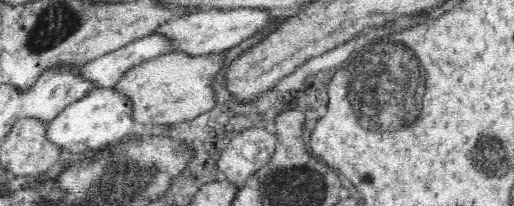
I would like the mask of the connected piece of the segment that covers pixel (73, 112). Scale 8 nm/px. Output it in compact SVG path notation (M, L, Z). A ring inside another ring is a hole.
M92 88L82 99L67 105L52 121L47 122L46 140L68 156L98 153L127 137L137 124L132 120L131 101L114 88Z

